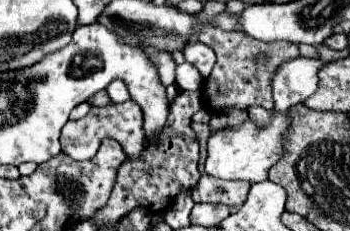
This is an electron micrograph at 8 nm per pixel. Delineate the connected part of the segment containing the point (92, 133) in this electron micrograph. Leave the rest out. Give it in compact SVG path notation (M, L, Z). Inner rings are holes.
M127 100L125 104L109 104L103 108L91 108L91 112L81 118L81 120L69 120L63 126L63 136L61 136L61 152L67 154L73 160L89 160L103 138L115 138L121 142L123 150L131 158L139 158L139 154L145 148L145 138L143 138L143 114L139 106L135 106L133 100Z

